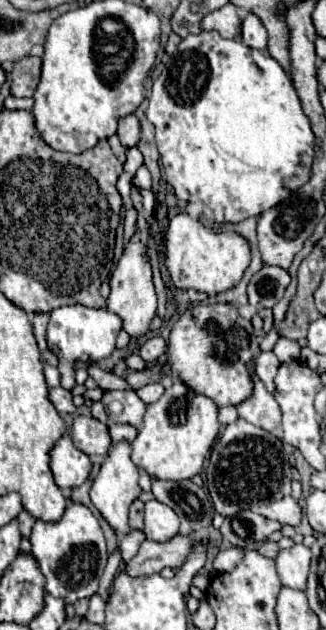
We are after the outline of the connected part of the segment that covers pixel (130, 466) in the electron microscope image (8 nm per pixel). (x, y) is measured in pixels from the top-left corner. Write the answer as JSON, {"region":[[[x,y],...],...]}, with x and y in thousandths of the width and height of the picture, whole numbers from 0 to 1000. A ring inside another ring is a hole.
{"region":[[[356,705],[337,711],[331,730],[313,737],[307,752],[294,756],[282,778],[276,778],[276,790],[282,800],[301,806],[301,813],[313,816],[313,822],[350,838],[350,844],[362,848],[399,848],[399,835],[393,835],[393,806],[405,800],[405,794],[417,794],[429,787],[429,771],[423,771],[423,743],[399,727],[399,705]]]}

